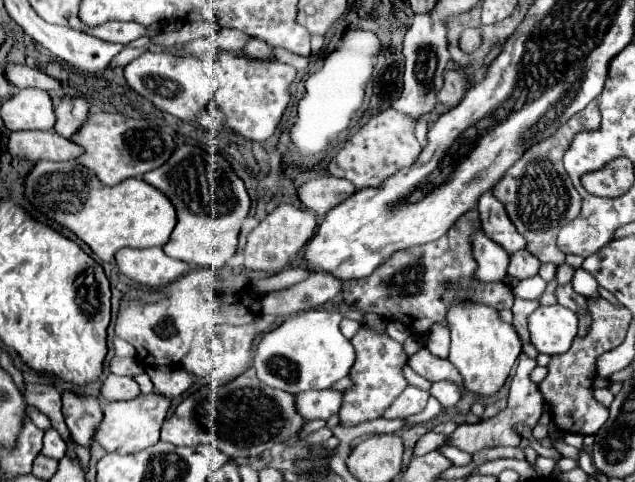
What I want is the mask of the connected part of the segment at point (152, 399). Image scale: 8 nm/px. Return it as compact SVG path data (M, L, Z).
M141 394L127 402L109 402L103 408L103 422L97 430L95 442L99 442L107 452L117 454L131 454L145 450L147 446L153 446L159 442L159 432L163 426L163 420L167 418L167 412L171 408L171 398L161 394Z

